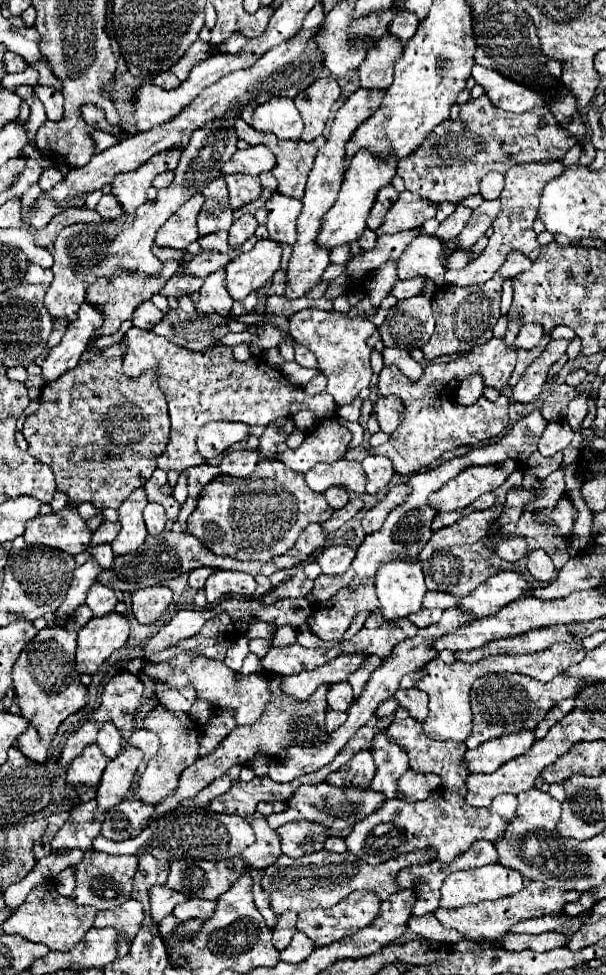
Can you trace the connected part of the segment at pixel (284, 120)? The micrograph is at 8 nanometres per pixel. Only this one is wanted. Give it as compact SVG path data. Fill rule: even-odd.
M274 97L254 111L252 127L274 133L280 139L300 139L304 121L290 97Z

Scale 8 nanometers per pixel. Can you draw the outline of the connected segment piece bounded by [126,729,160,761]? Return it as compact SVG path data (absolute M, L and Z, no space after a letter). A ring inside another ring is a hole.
M138 729L138 731L126 741L126 747L136 747L136 749L140 749L140 751L144 753L144 761L150 761L150 759L156 755L156 749L160 747L160 741L158 741L158 735L156 735L156 733Z

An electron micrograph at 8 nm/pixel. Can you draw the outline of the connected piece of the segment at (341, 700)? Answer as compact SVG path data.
M346 681L330 685L330 689L328 689L328 705L330 705L330 709L334 709L334 711L348 711L352 701L354 701L352 687Z

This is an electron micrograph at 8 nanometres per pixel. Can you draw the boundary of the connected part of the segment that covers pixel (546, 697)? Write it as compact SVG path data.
M488 675L474 681L470 689L472 713L474 713L474 729L466 739L466 747L474 749L490 739L516 733L520 729L536 729L536 723L544 719L544 715L562 699L576 697L584 689L582 679L572 679L570 675L558 675L556 679L542 683L524 675Z

